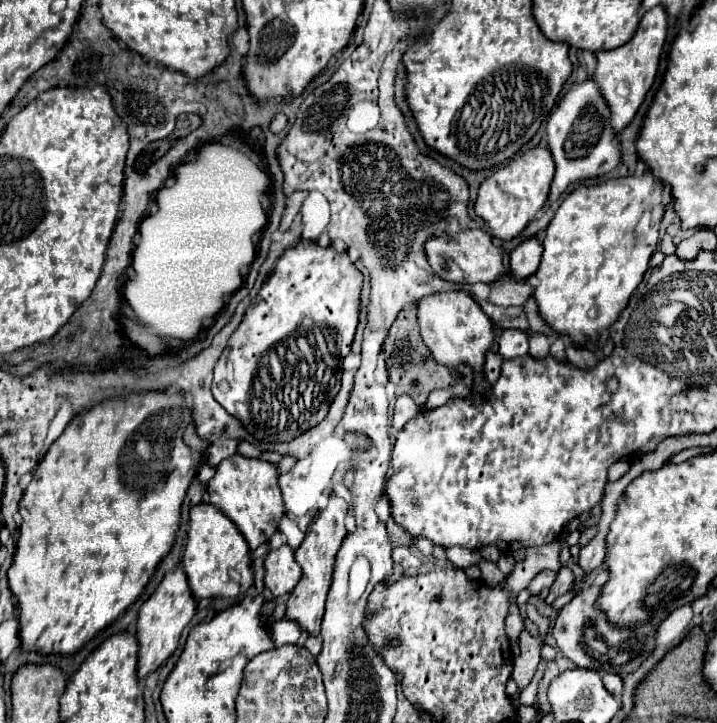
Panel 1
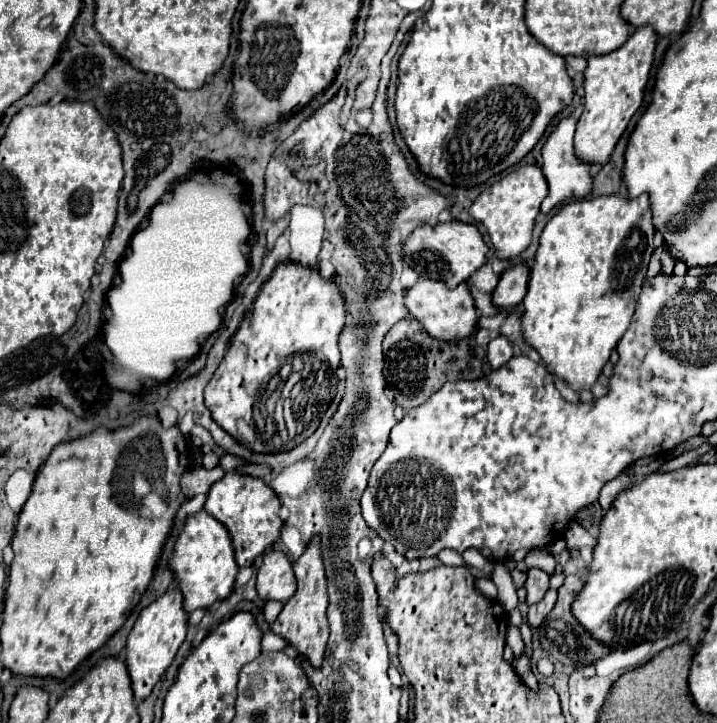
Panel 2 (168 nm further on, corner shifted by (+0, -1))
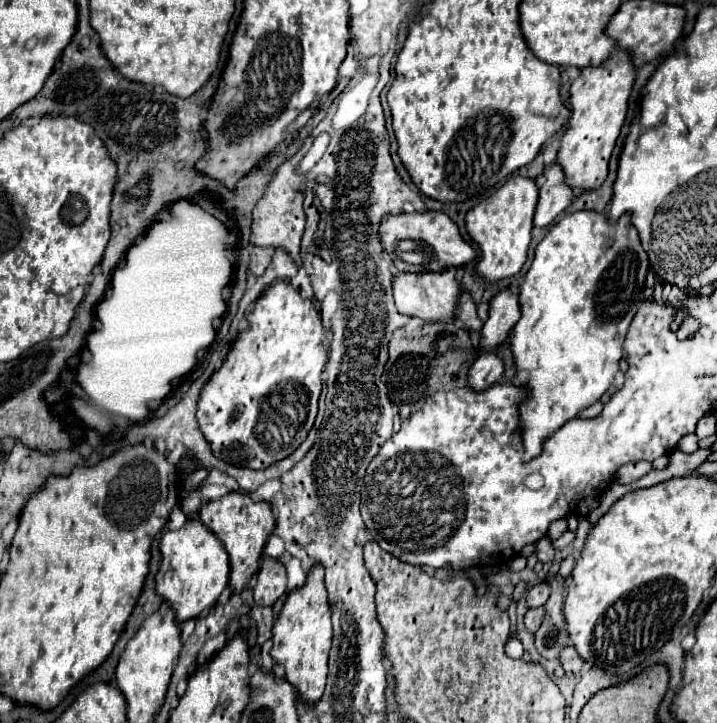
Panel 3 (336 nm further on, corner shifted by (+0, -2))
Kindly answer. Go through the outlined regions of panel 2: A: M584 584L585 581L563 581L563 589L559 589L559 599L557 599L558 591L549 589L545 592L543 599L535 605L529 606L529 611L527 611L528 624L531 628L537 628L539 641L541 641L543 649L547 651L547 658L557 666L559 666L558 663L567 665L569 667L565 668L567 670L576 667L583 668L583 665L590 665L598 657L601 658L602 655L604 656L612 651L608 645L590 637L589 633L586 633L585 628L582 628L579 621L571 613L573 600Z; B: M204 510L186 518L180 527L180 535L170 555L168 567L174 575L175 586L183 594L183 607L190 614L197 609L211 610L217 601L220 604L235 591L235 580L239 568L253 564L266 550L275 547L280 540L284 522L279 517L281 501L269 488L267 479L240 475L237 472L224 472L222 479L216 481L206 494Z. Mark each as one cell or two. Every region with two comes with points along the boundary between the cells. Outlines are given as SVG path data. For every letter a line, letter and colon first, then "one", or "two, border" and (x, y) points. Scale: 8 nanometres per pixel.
A: two, border (557, 599), (547, 613), (536, 627)
B: two, border (204, 510), (214, 516), (228, 532), (234, 550), (234, 560), (239, 567)

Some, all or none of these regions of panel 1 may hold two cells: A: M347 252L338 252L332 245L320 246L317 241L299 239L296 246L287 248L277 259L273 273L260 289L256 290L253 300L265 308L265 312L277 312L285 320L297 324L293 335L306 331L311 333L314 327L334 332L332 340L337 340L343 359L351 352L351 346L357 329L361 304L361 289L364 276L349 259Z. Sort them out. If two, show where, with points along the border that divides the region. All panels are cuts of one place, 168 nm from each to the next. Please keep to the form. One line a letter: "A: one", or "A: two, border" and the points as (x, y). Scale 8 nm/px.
A: one

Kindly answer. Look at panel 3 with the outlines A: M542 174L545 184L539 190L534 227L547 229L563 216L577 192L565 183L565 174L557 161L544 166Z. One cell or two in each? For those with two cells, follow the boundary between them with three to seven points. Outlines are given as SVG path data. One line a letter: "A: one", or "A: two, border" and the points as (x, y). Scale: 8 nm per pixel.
A: one

